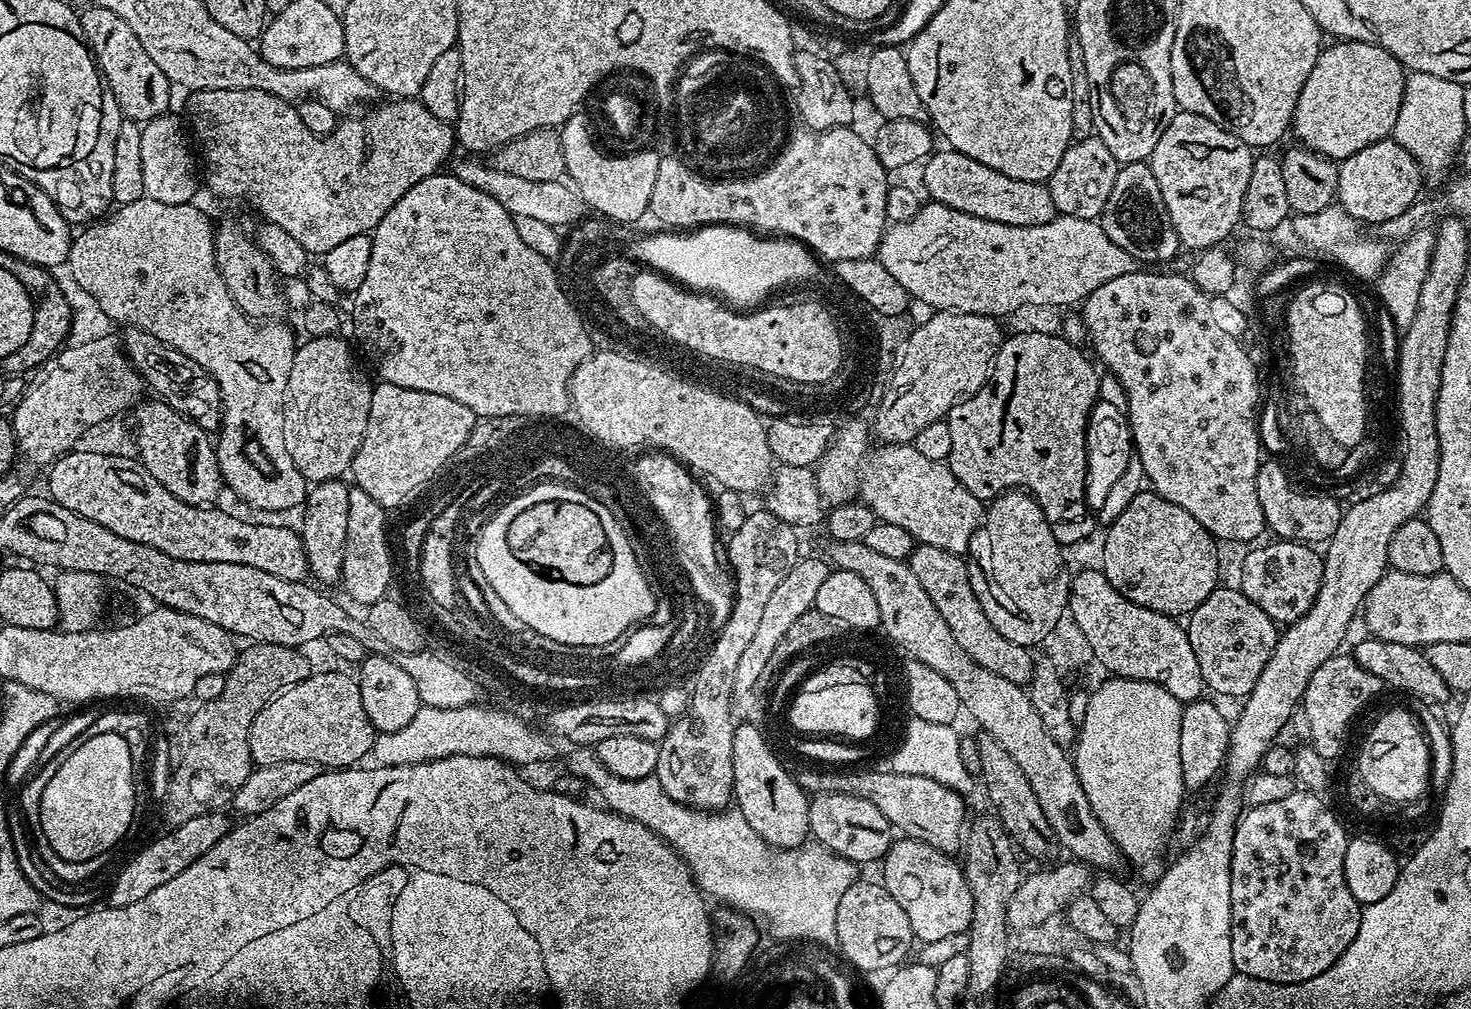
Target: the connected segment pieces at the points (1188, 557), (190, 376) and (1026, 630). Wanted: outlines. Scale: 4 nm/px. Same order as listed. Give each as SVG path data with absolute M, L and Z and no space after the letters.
M1141 490L1118 514L1113 524L1107 525L1104 536L1104 563L1102 569L1110 586L1120 595L1124 595L1132 603L1146 607L1148 610L1158 611L1162 615L1175 618L1191 614L1221 583L1218 578L1218 559L1216 553L1217 539L1211 536L1203 526L1182 506L1174 506L1157 492Z
M131 326L123 329L122 351L127 356L132 367L139 373L141 379L149 389L152 388L157 397L176 412L180 412L188 419L193 420L199 428L212 434L220 427L224 418L224 399L220 393L220 384L212 375L194 358L186 358L182 350L170 346L166 342L156 340L154 334L150 334L141 328Z
M1009 490L987 505L982 516L982 532L988 535L988 556L969 559L967 565L970 586L986 618L990 618L1002 638L1010 638L1010 642L1018 646L1031 649L1032 644L1043 645L1052 635L1062 610L1068 607L1070 581L1070 572L1064 569L1064 556L1060 553L1062 546L1054 538L1046 514L1042 514L1036 499L1027 492Z

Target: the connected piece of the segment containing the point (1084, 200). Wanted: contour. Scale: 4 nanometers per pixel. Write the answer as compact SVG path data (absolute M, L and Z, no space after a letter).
M1093 134L1084 140L1073 140L1066 154L1062 154L1058 170L1054 170L1054 174L1046 181L1057 213L1070 218L1099 221L1104 213L1106 198L1110 198L1110 190L1114 190L1114 178L1120 167L1099 136Z

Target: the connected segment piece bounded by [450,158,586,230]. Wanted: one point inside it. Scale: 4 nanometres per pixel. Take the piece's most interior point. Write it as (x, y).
(552, 202)

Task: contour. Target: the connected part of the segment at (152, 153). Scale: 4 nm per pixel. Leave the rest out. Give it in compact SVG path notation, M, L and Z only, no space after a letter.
M165 114L158 119L147 121L141 127L141 161L142 161L142 178L144 193L154 198L155 201L169 203L170 205L180 205L191 203L192 197L196 192L196 180L198 184L198 164L193 147L188 146L188 140L184 134L181 124L170 114Z

